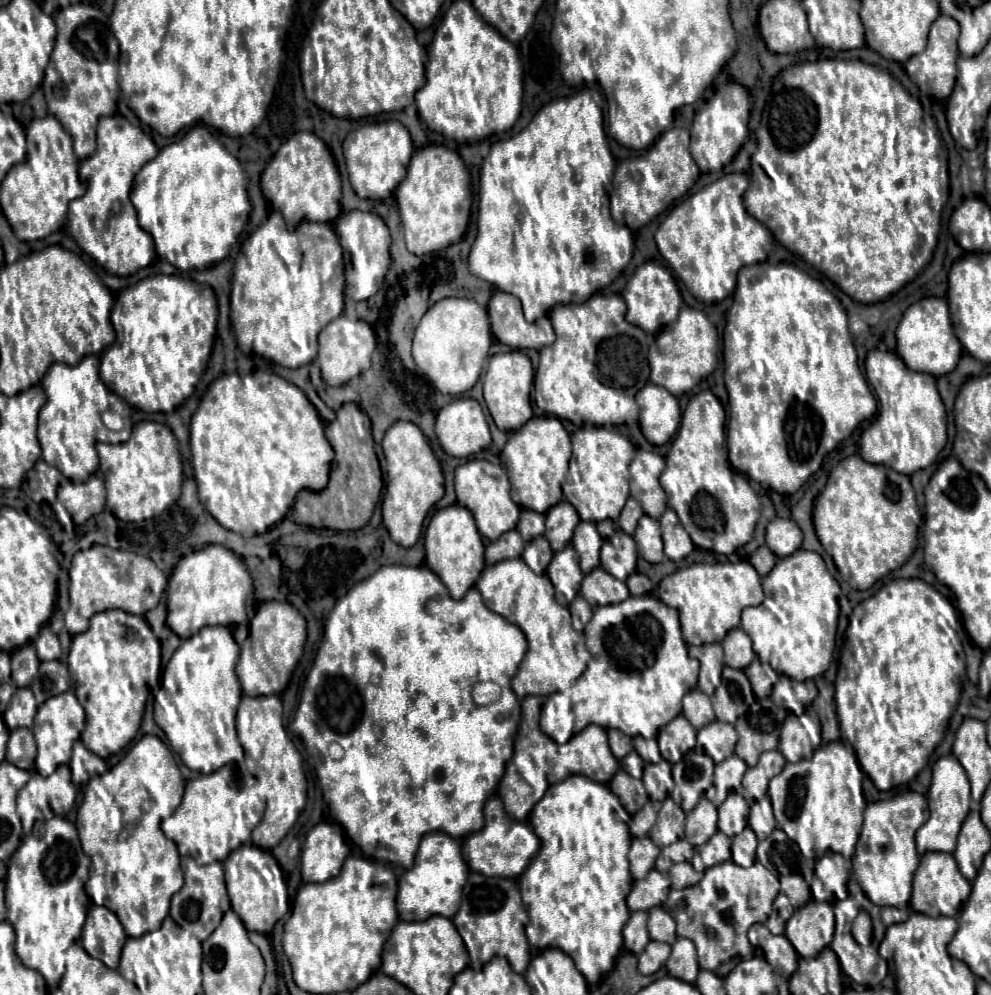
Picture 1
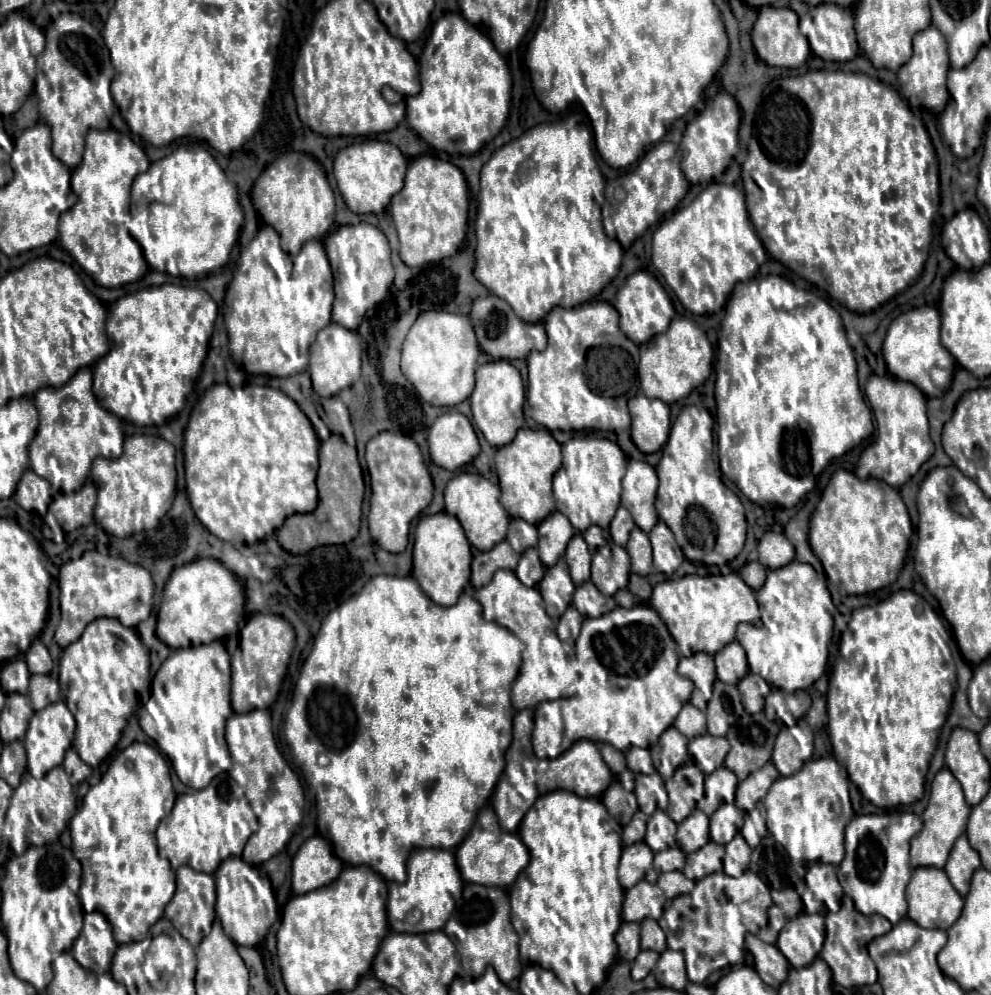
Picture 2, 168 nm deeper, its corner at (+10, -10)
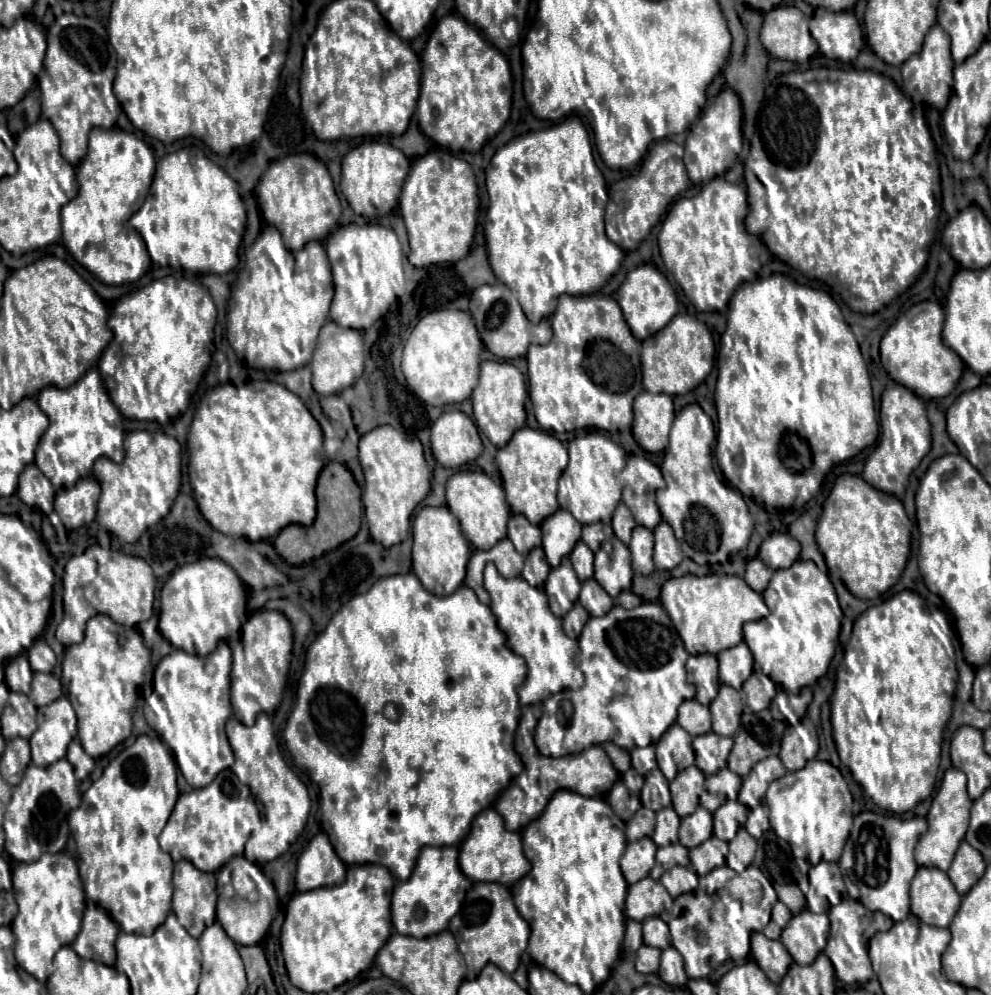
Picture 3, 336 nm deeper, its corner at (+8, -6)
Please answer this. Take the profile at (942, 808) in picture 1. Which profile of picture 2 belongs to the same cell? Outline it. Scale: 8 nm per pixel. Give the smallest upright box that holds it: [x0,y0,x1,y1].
[911,767,971,869]

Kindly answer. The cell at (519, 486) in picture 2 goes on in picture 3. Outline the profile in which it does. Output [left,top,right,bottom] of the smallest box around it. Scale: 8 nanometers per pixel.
[497,427,567,525]

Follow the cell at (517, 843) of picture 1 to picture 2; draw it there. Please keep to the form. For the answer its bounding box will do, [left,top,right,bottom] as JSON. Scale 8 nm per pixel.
[455,807,529,887]

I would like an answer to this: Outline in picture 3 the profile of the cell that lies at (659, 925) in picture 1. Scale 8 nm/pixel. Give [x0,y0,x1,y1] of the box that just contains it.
[643,917,669,949]

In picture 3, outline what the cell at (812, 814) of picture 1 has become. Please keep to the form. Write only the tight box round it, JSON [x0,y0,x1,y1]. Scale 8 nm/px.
[767,759,853,865]

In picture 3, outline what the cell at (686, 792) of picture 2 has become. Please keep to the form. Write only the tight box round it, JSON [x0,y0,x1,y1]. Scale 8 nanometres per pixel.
[671,765,705,817]

